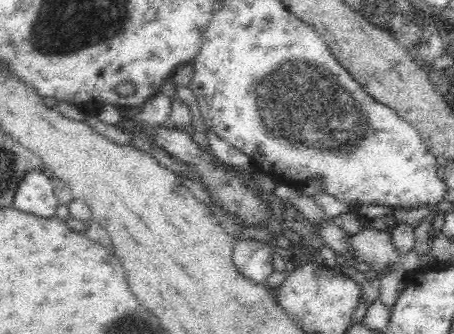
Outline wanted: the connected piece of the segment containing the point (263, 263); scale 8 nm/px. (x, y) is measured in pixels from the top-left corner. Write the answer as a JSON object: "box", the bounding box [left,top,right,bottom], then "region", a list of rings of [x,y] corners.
{"box":[233,239,275,285],"region":[[[257,239],[237,240],[233,250],[233,261],[237,271],[260,285],[267,285],[267,278],[275,272],[273,254],[275,250]]]}

